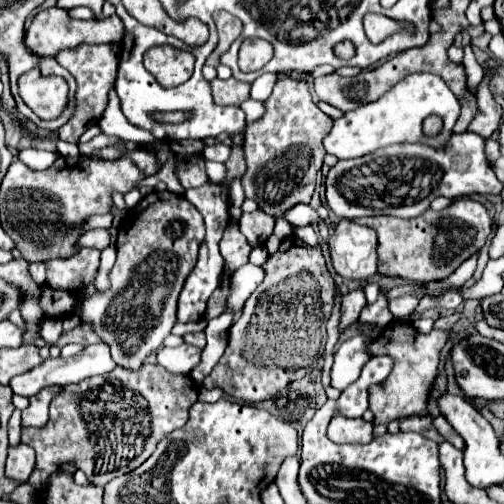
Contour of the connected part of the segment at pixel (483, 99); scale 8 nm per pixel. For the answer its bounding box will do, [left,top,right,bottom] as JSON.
[469,73,501,138]

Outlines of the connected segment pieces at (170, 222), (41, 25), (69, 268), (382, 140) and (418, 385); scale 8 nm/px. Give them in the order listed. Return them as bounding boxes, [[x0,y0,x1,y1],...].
[[79,192,205,370],[27,8,123,56],[45,248,99,290],[323,74,459,160],[369,320,447,424]]

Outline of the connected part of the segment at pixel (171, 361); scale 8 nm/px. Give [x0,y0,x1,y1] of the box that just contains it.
[157,344,201,374]

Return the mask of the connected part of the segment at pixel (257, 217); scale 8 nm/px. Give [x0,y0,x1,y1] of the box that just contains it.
[239,210,275,246]

